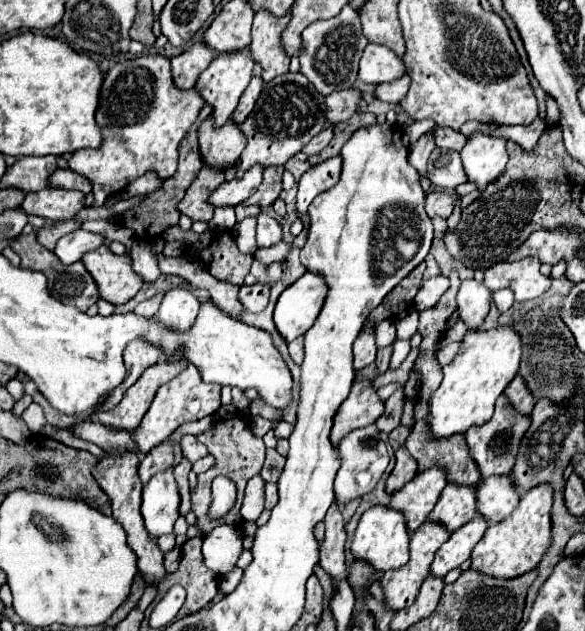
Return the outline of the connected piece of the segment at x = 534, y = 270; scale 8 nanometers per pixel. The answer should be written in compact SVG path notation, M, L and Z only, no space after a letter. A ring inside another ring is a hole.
M523 258L519 262L501 262L485 270L483 284L493 292L499 288L509 288L517 302L533 300L549 290L551 278L539 272L541 262L535 258Z

